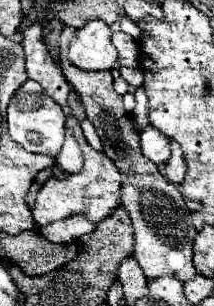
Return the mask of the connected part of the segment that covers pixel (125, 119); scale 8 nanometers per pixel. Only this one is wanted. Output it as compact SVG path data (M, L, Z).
M66 26L60 36L60 68L66 80L78 92L88 120L94 124L102 144L104 154L114 160L116 168L122 172L122 204L128 210L134 224L134 258L142 266L142 272L148 278L172 276L182 284L196 276L196 268L192 264L192 242L196 236L196 228L192 224L192 214L186 208L186 202L178 188L170 184L158 170L158 166L148 160L138 148L138 132L132 122L132 114L128 114L122 106L122 96L112 88L112 74L108 70L86 72L76 68L68 60L68 48L76 28Z

